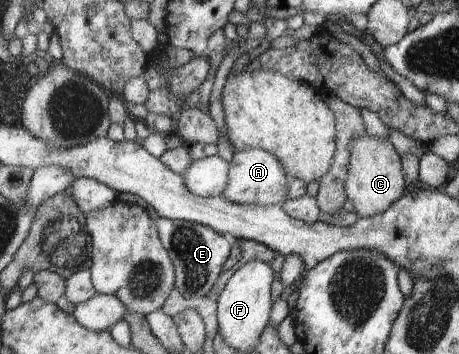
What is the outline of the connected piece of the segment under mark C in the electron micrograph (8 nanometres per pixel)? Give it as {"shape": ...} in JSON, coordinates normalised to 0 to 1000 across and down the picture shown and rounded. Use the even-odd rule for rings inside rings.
{"shape":[[[802,373],[773,390],[760,421],[765,444],[749,531],[756,559],[767,565],[773,582],[773,602],[780,616],[789,616],[841,599],[854,576],[876,559],[885,531],[871,441],[850,412],[850,401],[837,401],[828,387],[808,387]]]}

